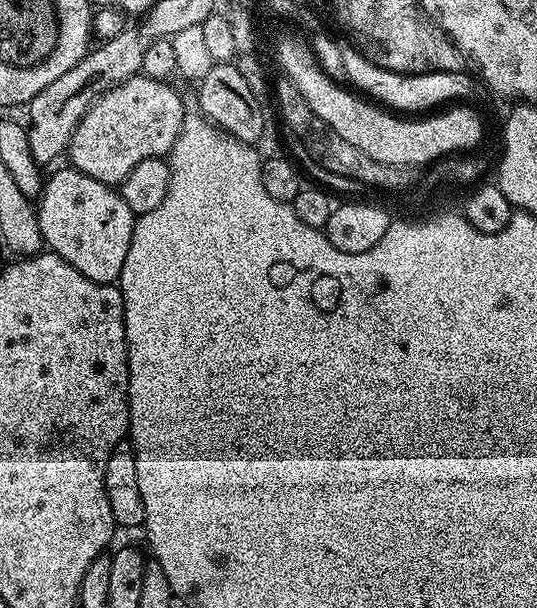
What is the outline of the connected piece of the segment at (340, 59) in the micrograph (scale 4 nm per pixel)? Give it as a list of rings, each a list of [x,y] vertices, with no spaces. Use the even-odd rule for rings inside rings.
[[[321,30],[315,32],[309,41],[309,49],[320,68],[335,81],[342,81],[342,76],[354,89],[371,97],[374,101],[403,114],[421,114],[428,110],[469,97],[475,90],[475,84],[466,71],[429,72],[423,74],[397,73],[380,67],[364,56],[352,41],[344,37],[333,36]]]

